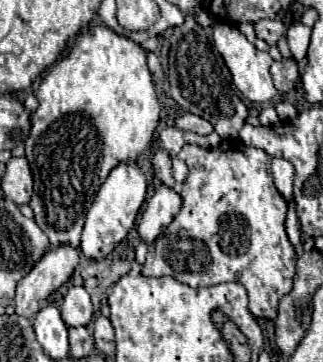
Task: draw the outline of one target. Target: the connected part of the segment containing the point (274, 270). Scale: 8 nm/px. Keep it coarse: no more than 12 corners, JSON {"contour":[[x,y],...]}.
{"contour":[[240,139],[184,145],[182,209],[144,277],[240,283],[274,319],[296,251],[272,157]]}

